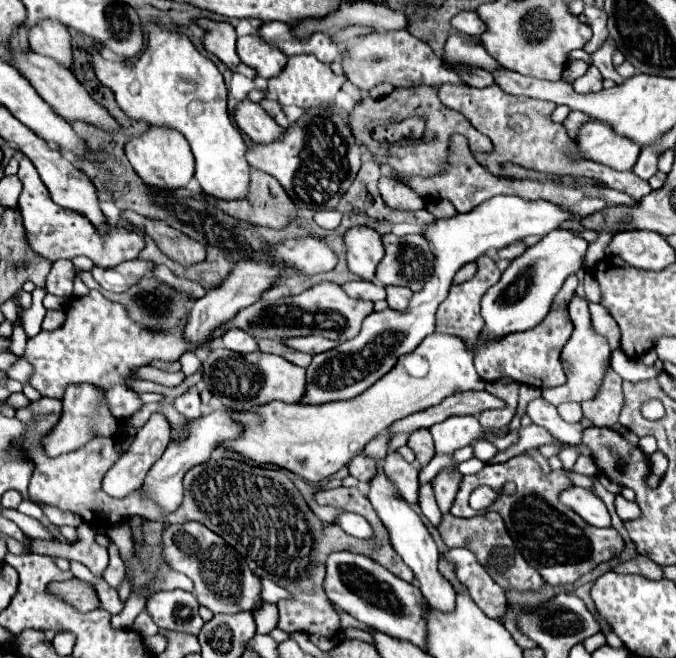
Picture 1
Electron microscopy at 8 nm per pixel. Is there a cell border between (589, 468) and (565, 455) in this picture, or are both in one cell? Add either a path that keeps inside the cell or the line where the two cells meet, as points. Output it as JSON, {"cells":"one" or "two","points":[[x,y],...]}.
{"cells":"two","points":[[570,471],[570,469],[574,467],[574,463],[576,463],[580,455],[590,456]]}

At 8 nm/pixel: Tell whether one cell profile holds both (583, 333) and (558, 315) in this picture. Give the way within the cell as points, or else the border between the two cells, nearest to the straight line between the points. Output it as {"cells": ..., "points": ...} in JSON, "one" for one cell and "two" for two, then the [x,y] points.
{"cells":"two","points":[[562,361],[562,351],[574,330],[574,324],[572,323],[568,307],[569,302],[576,294]]}

